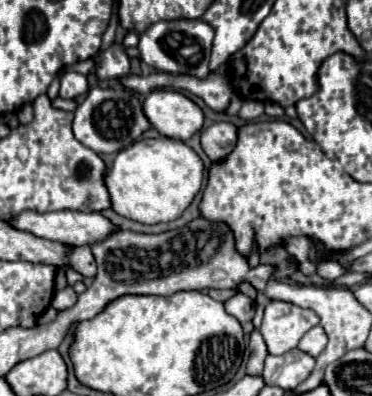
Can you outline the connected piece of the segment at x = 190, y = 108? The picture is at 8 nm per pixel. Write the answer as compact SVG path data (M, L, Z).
M153 89L143 103L151 125L165 137L187 141L203 127L203 111L183 93Z

